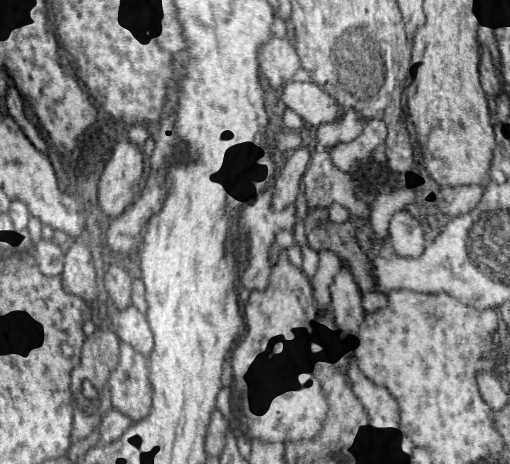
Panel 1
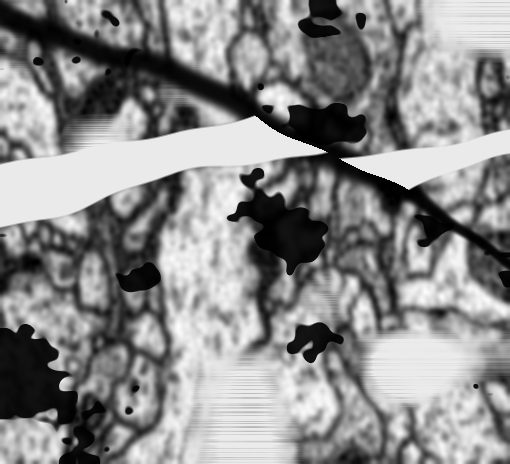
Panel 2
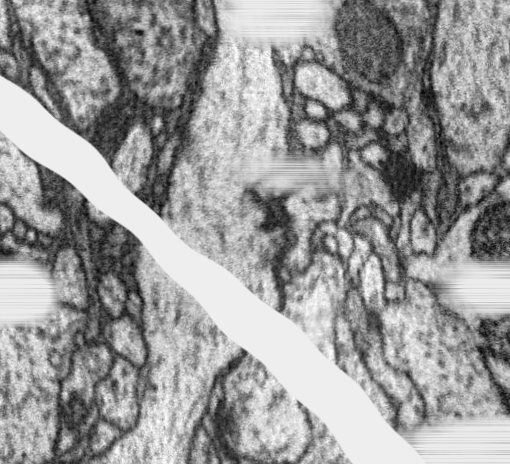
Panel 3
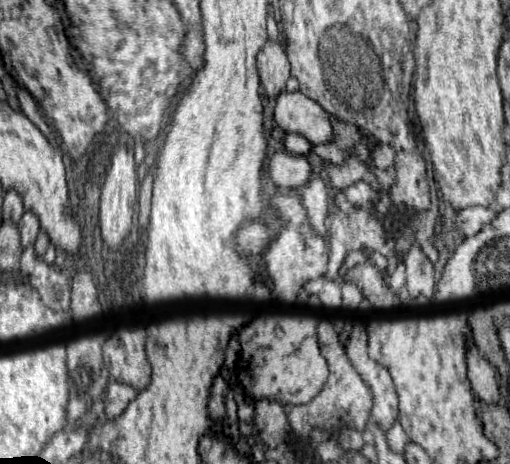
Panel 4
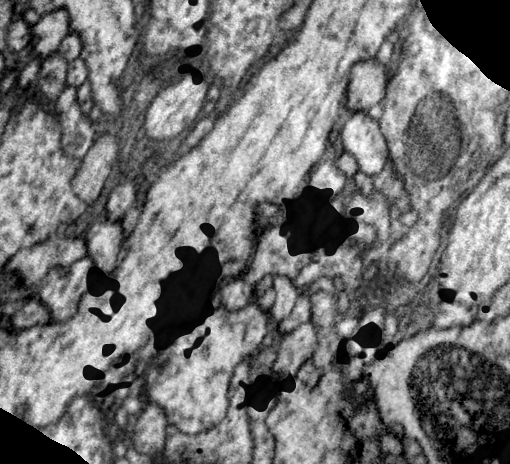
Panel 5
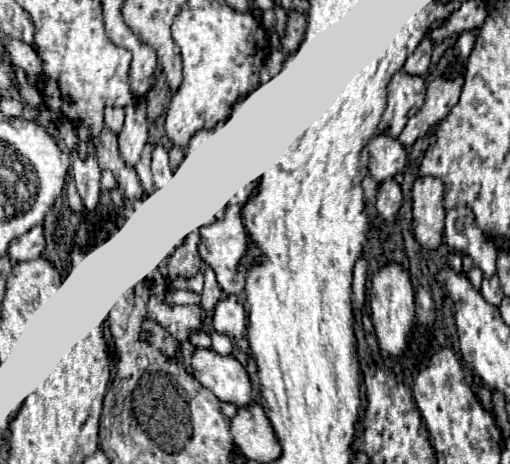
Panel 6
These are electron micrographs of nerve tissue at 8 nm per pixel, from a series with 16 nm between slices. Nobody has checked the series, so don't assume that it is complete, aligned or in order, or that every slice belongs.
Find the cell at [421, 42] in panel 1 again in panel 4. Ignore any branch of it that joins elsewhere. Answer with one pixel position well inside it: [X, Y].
[459, 103]

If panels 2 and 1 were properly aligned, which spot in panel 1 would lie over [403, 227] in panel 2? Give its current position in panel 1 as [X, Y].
[385, 214]

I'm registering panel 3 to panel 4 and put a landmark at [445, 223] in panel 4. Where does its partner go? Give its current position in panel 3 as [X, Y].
[449, 189]

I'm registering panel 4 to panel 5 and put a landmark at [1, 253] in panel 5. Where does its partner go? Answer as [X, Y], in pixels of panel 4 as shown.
[56, 360]

